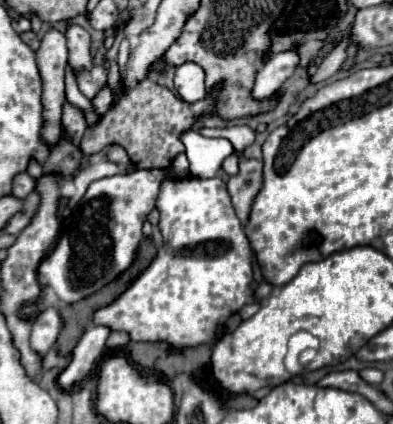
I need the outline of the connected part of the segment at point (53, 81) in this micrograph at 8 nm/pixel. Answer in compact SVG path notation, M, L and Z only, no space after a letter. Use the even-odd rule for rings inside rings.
M50 30L42 42L40 48L36 50L36 62L38 62L38 70L42 76L42 142L52 150L54 146L60 144L62 138L62 106L66 102L64 98L64 72L68 66L68 48L66 48L66 38L64 34L60 34L58 30Z

